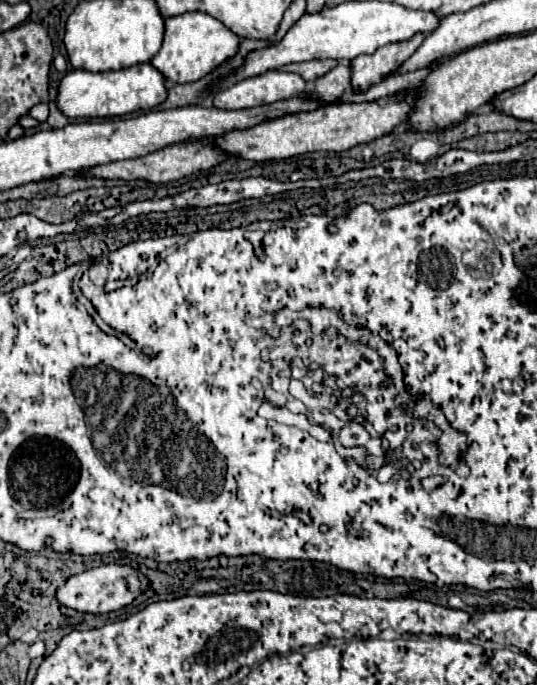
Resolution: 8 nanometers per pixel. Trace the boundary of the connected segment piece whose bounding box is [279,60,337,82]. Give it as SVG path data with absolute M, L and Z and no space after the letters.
M311 60L311 62L297 62L297 64L285 64L279 70L281 72L295 72L305 82L313 82L319 76L325 76L329 70L337 66L337 60Z

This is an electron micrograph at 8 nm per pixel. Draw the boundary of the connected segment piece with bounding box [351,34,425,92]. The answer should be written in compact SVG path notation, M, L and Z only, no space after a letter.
M417 34L411 40L407 40L407 42L397 42L397 44L381 46L371 56L357 56L351 62L353 64L351 88L355 92L365 92L371 86L387 80L421 46L423 40L425 40L425 34Z

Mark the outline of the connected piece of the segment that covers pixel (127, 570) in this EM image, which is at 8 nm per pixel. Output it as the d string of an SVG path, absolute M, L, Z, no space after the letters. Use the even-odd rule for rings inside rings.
M103 564L97 568L91 568L83 574L71 576L63 588L57 590L57 598L61 604L79 610L79 612L89 612L89 614L107 614L107 612L115 612L119 608L129 606L141 592L145 592L149 588L149 580L145 578L145 574L137 572L131 566L121 566L121 564ZM129 574L137 574L141 588L131 588L129 586Z

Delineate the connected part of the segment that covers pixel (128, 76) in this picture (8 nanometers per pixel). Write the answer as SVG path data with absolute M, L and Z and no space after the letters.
M135 64L117 72L85 72L85 70L71 70L65 74L59 86L59 96L57 96L57 106L67 118L113 118L113 116L123 116L139 110L149 110L159 106L161 102L167 100L167 86L165 86L165 76L153 68L153 64Z

